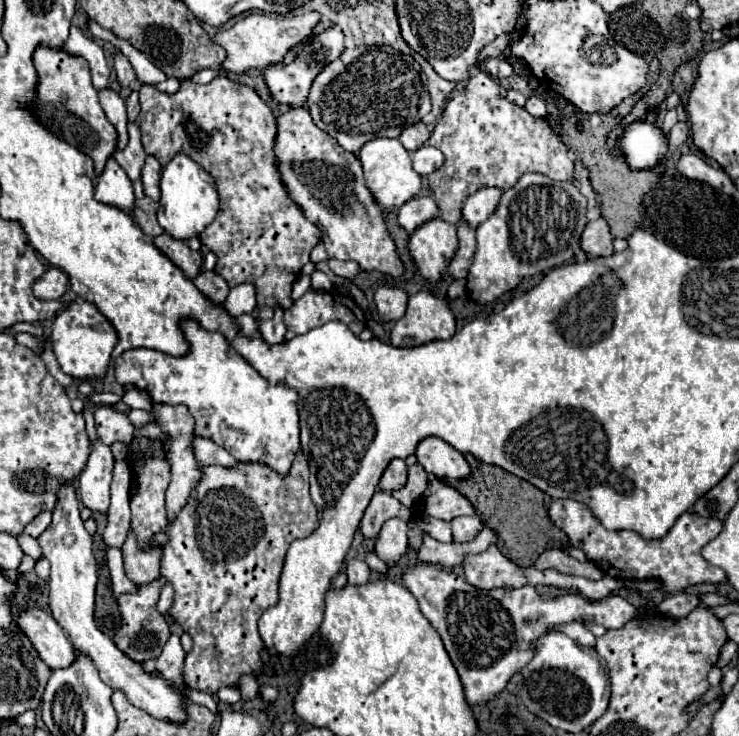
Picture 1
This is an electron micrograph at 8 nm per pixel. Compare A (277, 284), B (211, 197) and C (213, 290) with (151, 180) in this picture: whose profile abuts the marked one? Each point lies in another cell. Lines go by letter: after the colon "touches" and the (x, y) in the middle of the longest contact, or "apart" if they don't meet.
A: touches (156, 158)
B: touches (159, 183)
C: apart

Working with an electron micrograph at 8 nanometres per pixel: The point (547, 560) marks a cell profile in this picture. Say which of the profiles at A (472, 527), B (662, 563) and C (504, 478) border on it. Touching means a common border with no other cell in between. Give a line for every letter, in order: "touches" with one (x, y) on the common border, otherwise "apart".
A: apart
B: touches (596, 565)
C: touches (546, 549)

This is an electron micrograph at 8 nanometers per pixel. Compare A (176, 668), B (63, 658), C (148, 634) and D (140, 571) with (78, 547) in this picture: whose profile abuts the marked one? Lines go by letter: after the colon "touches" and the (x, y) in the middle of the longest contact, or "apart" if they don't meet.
A: touches (171, 681)
B: touches (63, 630)
C: touches (124, 652)
D: apart

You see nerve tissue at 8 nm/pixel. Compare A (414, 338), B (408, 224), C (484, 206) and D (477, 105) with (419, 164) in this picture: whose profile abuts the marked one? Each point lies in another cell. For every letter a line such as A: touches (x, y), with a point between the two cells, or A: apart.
A: apart
B: apart
C: apart
D: touches (442, 154)

